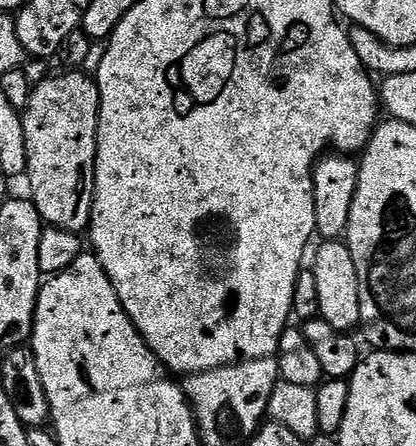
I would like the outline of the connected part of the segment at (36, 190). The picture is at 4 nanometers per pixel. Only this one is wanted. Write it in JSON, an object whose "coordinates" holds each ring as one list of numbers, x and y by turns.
{"coordinates":[[66,70,34,84,34,93,21,113,28,150,25,179,30,180,29,199,51,228,79,234,90,227,94,205,94,167,98,149,98,111,102,99,93,75]]}

